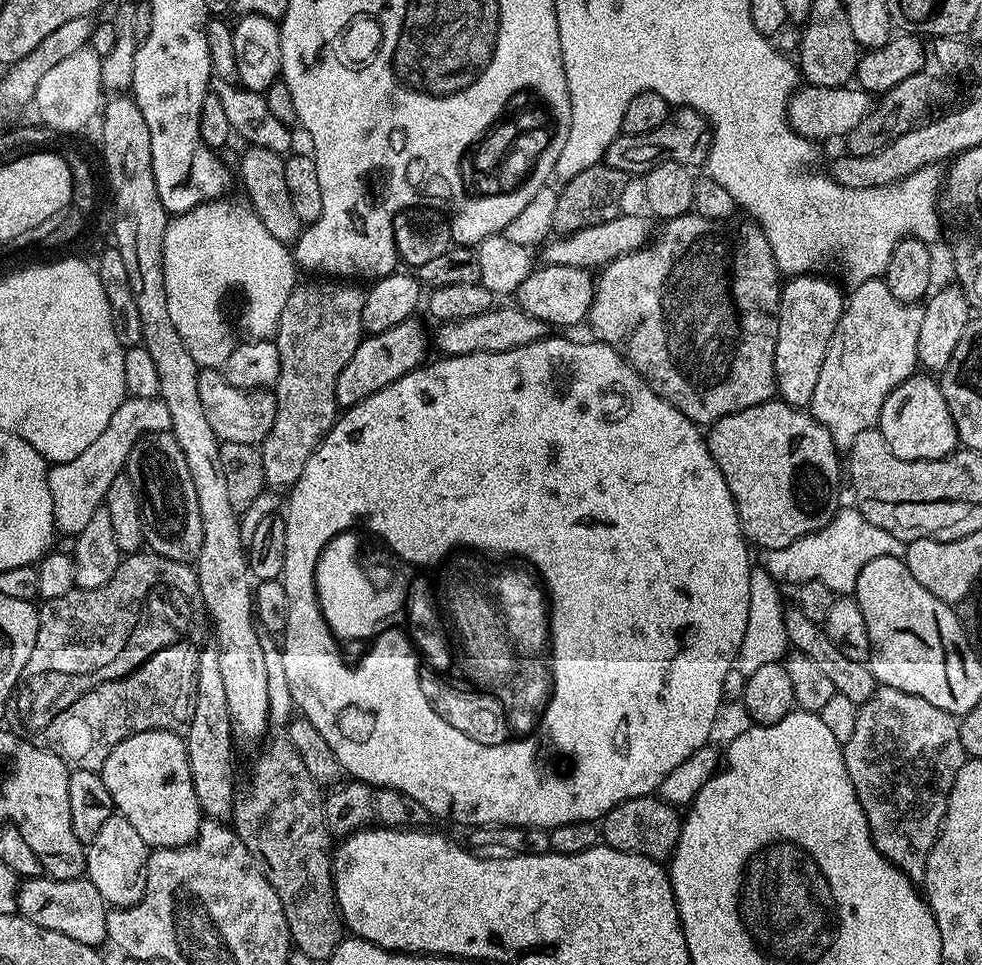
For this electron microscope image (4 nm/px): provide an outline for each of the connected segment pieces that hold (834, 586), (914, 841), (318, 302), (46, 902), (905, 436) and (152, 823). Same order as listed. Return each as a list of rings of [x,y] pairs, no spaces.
[[[849,506],[841,507],[826,527],[796,539],[790,546],[763,549],[758,562],[778,582],[801,584],[820,581],[825,582],[834,593],[849,595],[855,591],[862,567],[880,557],[903,559],[905,547],[905,541],[866,522],[858,508]]]
[[[883,686],[877,687],[872,697],[857,707],[856,713],[854,734],[850,734],[842,747],[846,770],[850,774],[850,782],[854,782],[854,794],[858,794],[858,802],[866,814],[872,841],[895,868],[902,870],[902,874],[914,882],[923,881],[926,858],[930,858],[930,850],[944,825],[954,778],[958,778],[958,770],[962,770],[966,759],[960,737],[960,721],[946,710],[938,710],[938,706],[926,702],[926,698]]]
[[[321,279],[321,284],[297,283],[290,298],[286,298],[286,307],[282,310],[282,318],[278,322],[275,341],[280,355],[280,373],[274,385],[276,397],[276,413],[274,426],[270,426],[270,434],[259,445],[262,454],[262,470],[264,482],[269,489],[291,489],[298,482],[302,470],[306,470],[306,462],[324,433],[329,432],[338,419],[338,405],[334,386],[338,382],[338,374],[342,374],[342,366],[350,362],[354,350],[358,350],[364,327],[362,326],[362,306],[364,305],[365,289],[355,288],[352,282],[333,282]]]
[[[41,874],[25,879],[16,890],[16,912],[38,926],[46,926],[46,930],[58,930],[58,934],[66,934],[66,938],[74,938],[74,942],[82,942],[100,946],[108,940],[106,918],[110,908],[105,904],[102,894],[98,894],[98,886],[91,884],[87,878],[78,880],[53,880]]]
[[[914,374],[906,378],[906,382],[888,395],[882,406],[878,427],[890,450],[903,460],[937,460],[958,448],[950,406],[946,406],[939,383],[928,374]]]
[[[150,730],[118,742],[118,746],[110,750],[110,758],[106,758],[99,773],[106,790],[110,790],[113,809],[122,818],[126,818],[130,826],[134,826],[135,832],[142,837],[142,842],[148,844],[149,849],[181,848],[198,834],[202,813],[198,798],[194,798],[194,782],[190,778],[186,746],[177,733]]]

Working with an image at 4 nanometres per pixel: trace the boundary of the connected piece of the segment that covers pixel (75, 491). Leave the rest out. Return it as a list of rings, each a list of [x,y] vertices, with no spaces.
[[[128,396],[114,410],[106,430],[78,454],[70,462],[52,464],[48,469],[50,482],[50,498],[54,498],[54,518],[56,527],[61,533],[75,534],[86,530],[90,518],[94,518],[94,510],[102,507],[106,498],[106,490],[110,490],[110,482],[118,478],[128,467],[130,450],[140,441],[146,432],[167,432],[172,427],[170,410],[166,402],[159,398],[134,398]]]

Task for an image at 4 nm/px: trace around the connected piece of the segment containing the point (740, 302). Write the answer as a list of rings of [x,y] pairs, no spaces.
[[[689,214],[686,216],[679,216],[673,220],[667,221],[663,225],[664,229],[657,231],[653,235],[652,239],[644,245],[643,248],[634,250],[630,254],[625,256],[619,256],[617,260],[611,260],[609,264],[605,264],[603,268],[599,269],[598,275],[595,277],[596,281],[596,297],[592,300],[592,305],[588,311],[588,319],[586,321],[587,327],[590,326],[596,331],[595,339],[601,344],[609,344],[615,352],[621,356],[626,363],[628,363],[641,378],[655,390],[660,397],[665,400],[670,406],[674,406],[680,413],[683,414],[685,418],[691,420],[693,424],[697,426],[710,426],[716,420],[721,420],[726,418],[730,414],[735,412],[741,412],[746,410],[750,406],[758,406],[759,404],[765,404],[767,400],[773,399],[777,395],[776,390],[776,371],[774,370],[774,350],[778,346],[778,313],[780,313],[780,290],[782,287],[782,274],[776,269],[776,259],[772,253],[772,247],[768,241],[768,235],[765,234],[764,229],[760,227],[759,224],[755,222],[747,222],[748,224],[736,224],[733,223],[729,226],[727,223],[721,222],[719,220],[711,220],[705,216],[697,216],[695,214]]]

